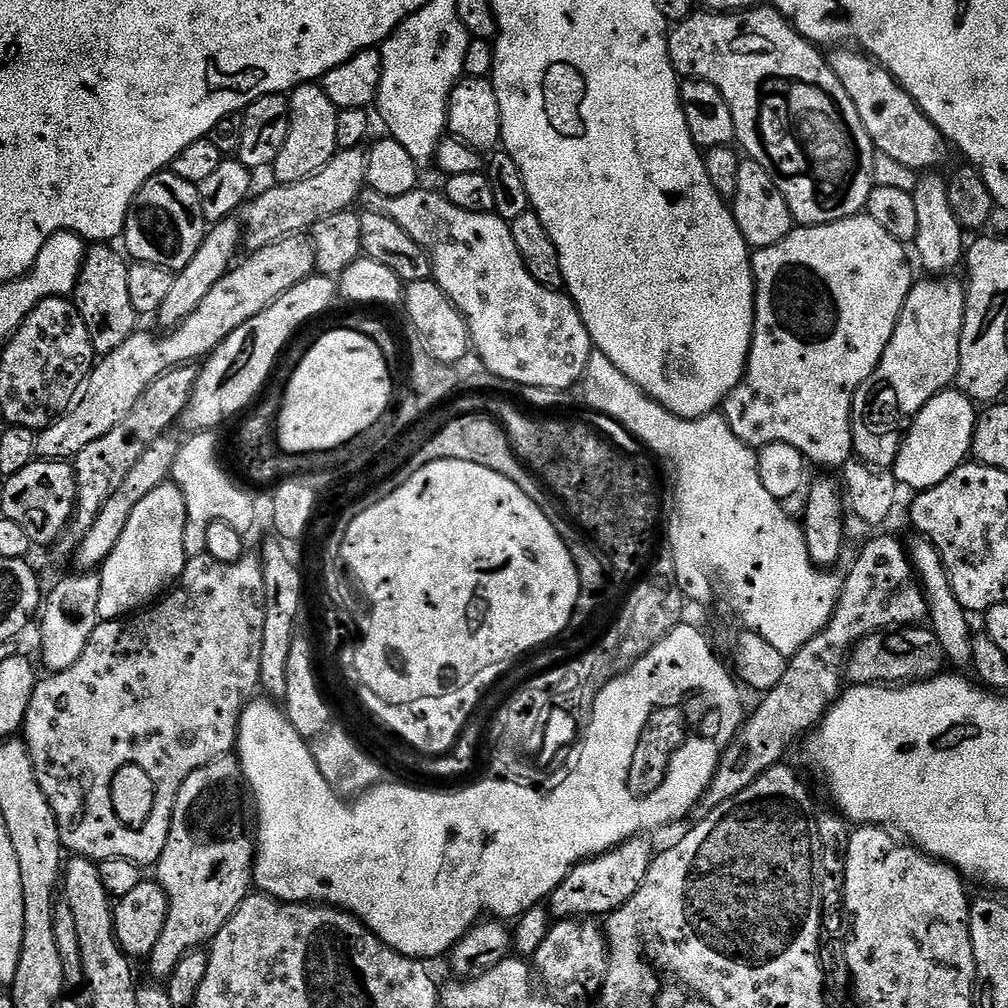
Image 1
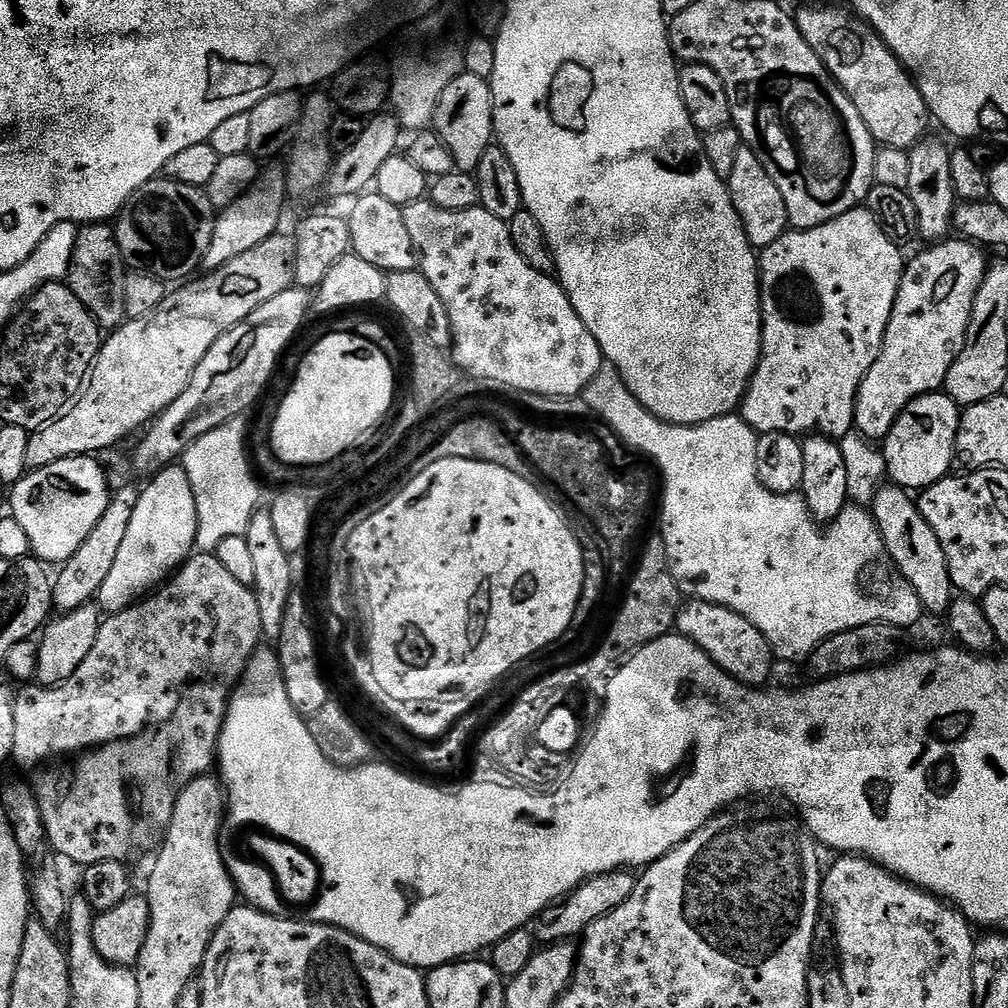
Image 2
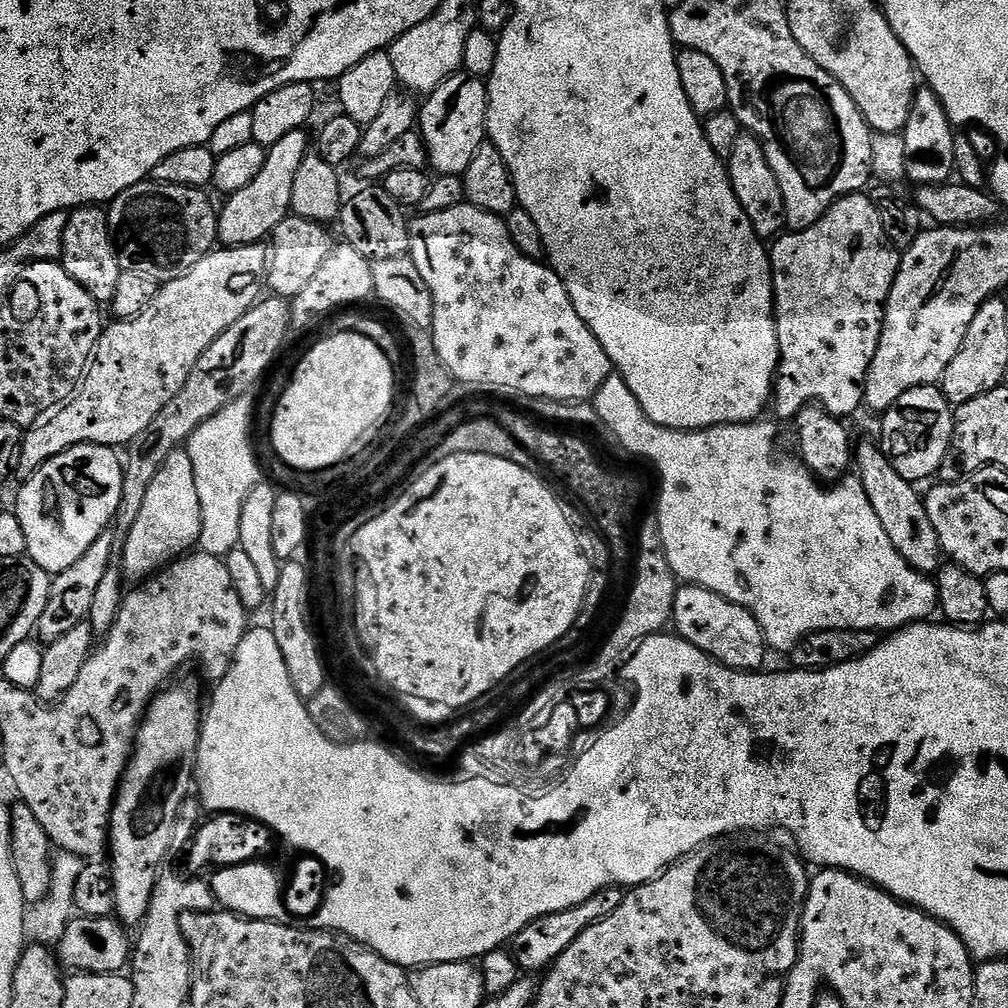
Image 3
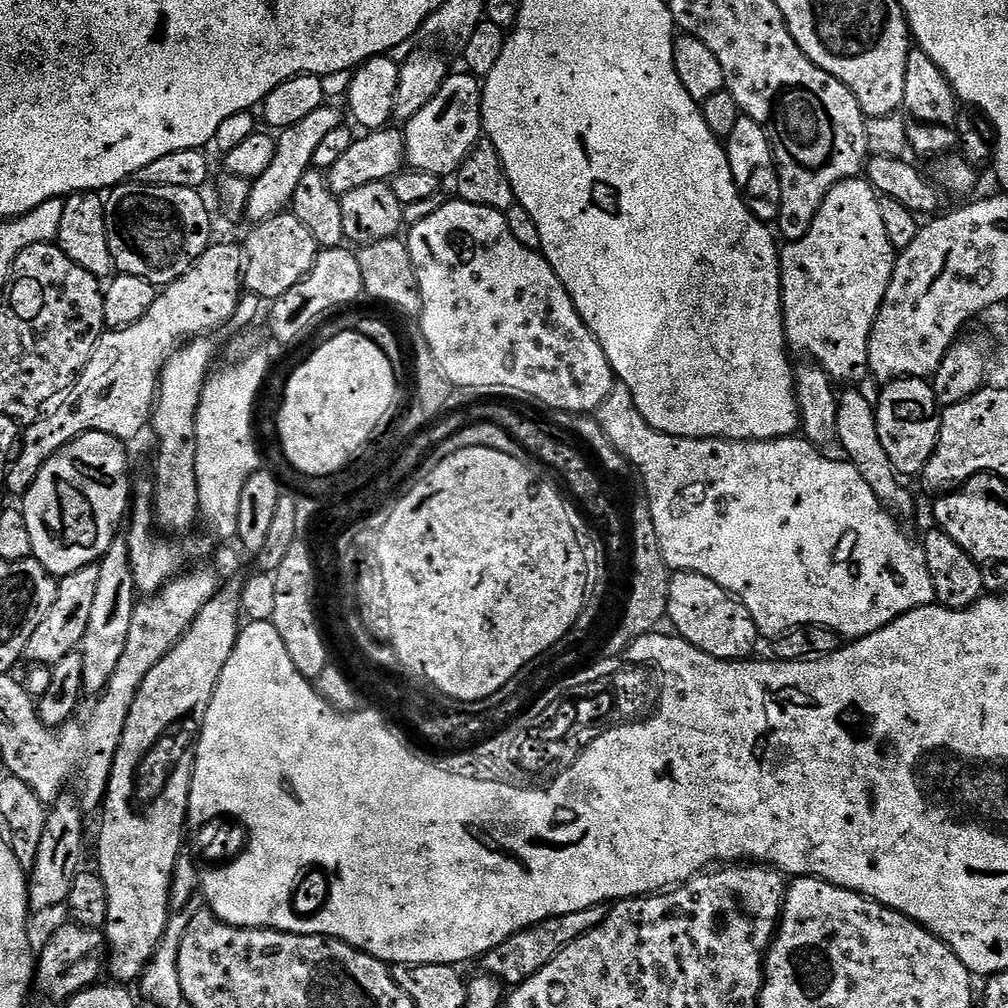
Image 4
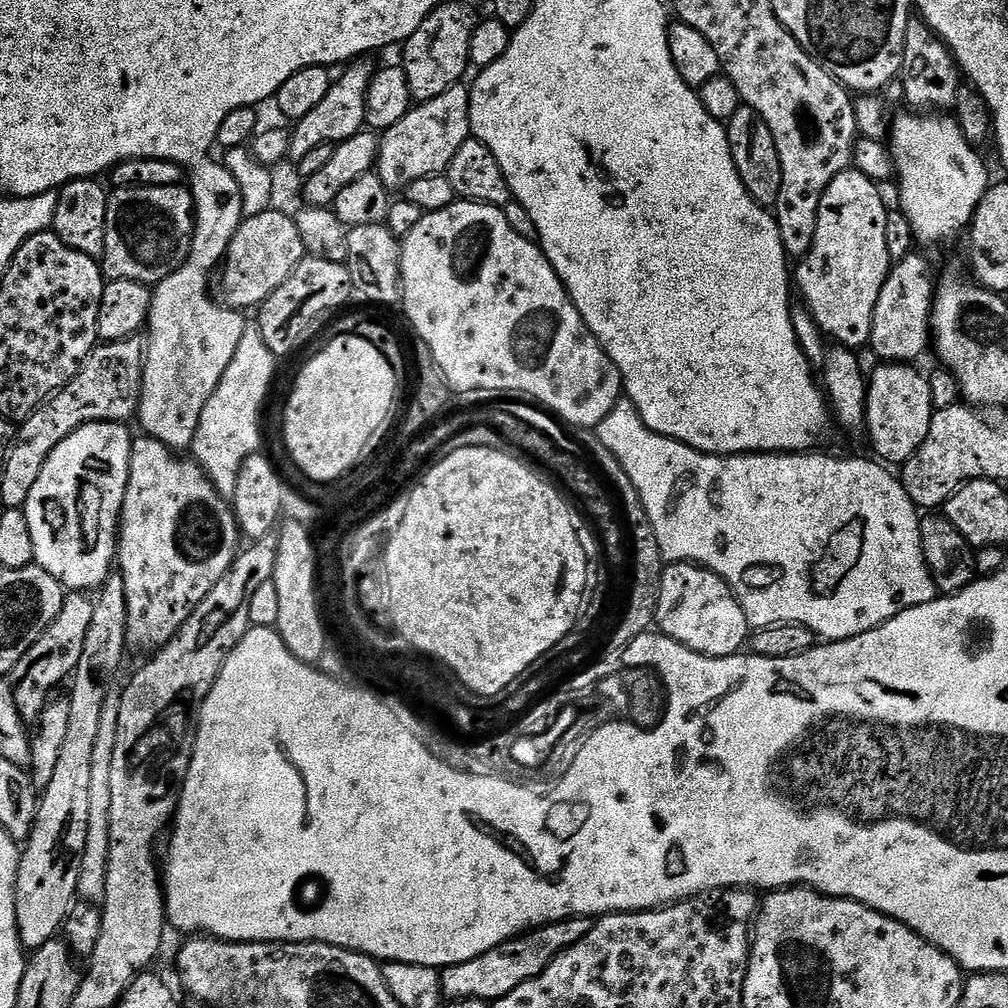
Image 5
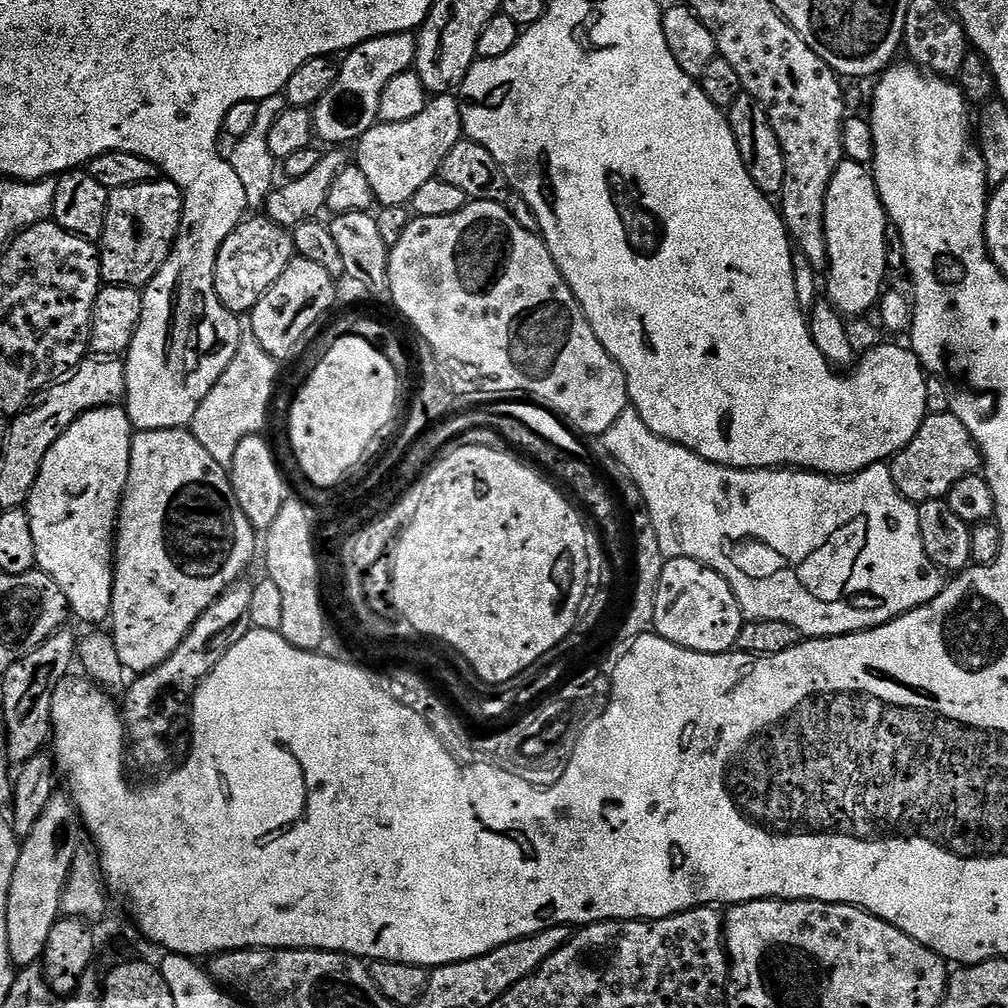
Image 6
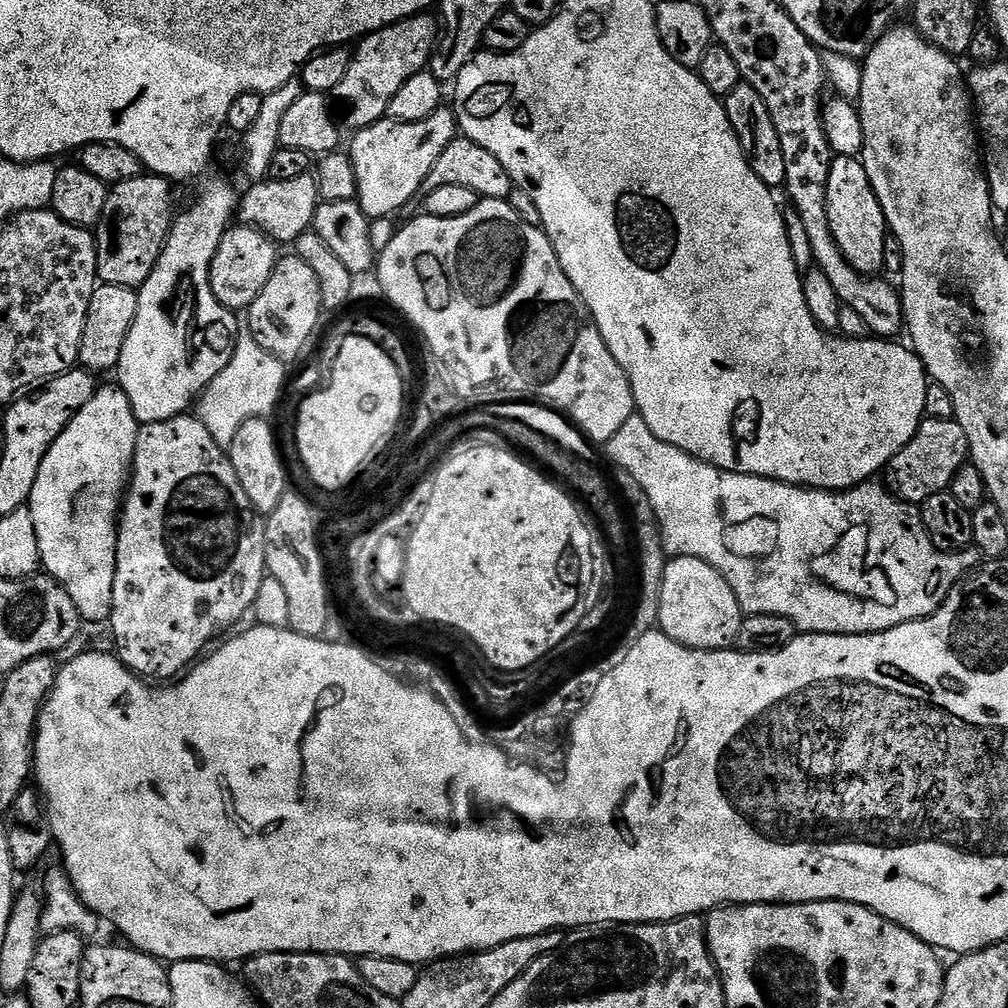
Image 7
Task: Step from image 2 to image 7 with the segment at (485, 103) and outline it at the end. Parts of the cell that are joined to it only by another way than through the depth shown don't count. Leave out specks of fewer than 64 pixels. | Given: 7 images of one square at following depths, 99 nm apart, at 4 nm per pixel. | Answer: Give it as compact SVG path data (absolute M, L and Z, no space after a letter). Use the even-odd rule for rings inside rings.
M442 106L430 118L422 122L402 122L385 118L355 133L350 147L354 178L356 179L356 198L360 209L371 221L387 216L395 217L416 195L421 195L434 162L442 158L442 150L457 139L458 125L456 113L451 107Z

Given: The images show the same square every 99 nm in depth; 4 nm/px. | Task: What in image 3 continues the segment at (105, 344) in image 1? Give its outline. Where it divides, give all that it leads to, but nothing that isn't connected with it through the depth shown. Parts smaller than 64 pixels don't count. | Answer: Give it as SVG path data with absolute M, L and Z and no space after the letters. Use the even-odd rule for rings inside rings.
M103 207L73 208L68 213L66 234L62 238L62 263L74 282L87 290L90 298L94 298L101 306L111 305L121 270L116 257L116 246L112 242L112 231L108 225L108 213Z

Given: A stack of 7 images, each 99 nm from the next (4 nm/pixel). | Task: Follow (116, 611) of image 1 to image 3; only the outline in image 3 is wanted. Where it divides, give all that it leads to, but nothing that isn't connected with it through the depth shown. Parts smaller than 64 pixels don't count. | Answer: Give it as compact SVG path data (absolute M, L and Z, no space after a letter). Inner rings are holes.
M178 447L162 462L162 470L154 474L154 482L150 482L150 491L142 502L142 510L138 519L134 521L134 530L126 542L122 545L122 567L125 577L132 582L143 582L150 576L168 567L174 560L191 553L197 547L202 530L202 510L198 506L198 486L194 483L194 462L190 462L190 454L183 448Z

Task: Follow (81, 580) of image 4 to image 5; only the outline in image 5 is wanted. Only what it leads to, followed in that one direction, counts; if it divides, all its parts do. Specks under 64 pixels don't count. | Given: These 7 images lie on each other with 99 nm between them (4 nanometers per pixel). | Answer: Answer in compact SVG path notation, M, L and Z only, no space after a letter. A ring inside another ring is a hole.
M72 590L62 602L62 610L58 610L58 618L50 622L48 629L22 654L18 666L10 673L10 683L14 702L18 706L18 714L24 723L32 726L39 720L42 710L49 704L52 691L60 683L67 681L75 672L82 658L82 646L86 646L86 630L90 630L90 621L94 619L94 600L87 591Z

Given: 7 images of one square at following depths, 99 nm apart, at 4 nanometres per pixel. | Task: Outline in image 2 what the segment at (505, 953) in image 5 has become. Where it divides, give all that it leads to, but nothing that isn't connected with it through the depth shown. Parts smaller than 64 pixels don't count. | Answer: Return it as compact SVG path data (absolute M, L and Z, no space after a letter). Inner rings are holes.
M628 870L603 872L584 880L567 896L557 900L554 904L549 904L536 917L534 935L537 945L547 946L563 940L572 942L583 937L584 931L594 922L598 922L598 918L606 918L606 914L618 910L618 906L622 906L622 902L626 902L626 898L630 898L630 894L634 894L636 881L637 877Z

